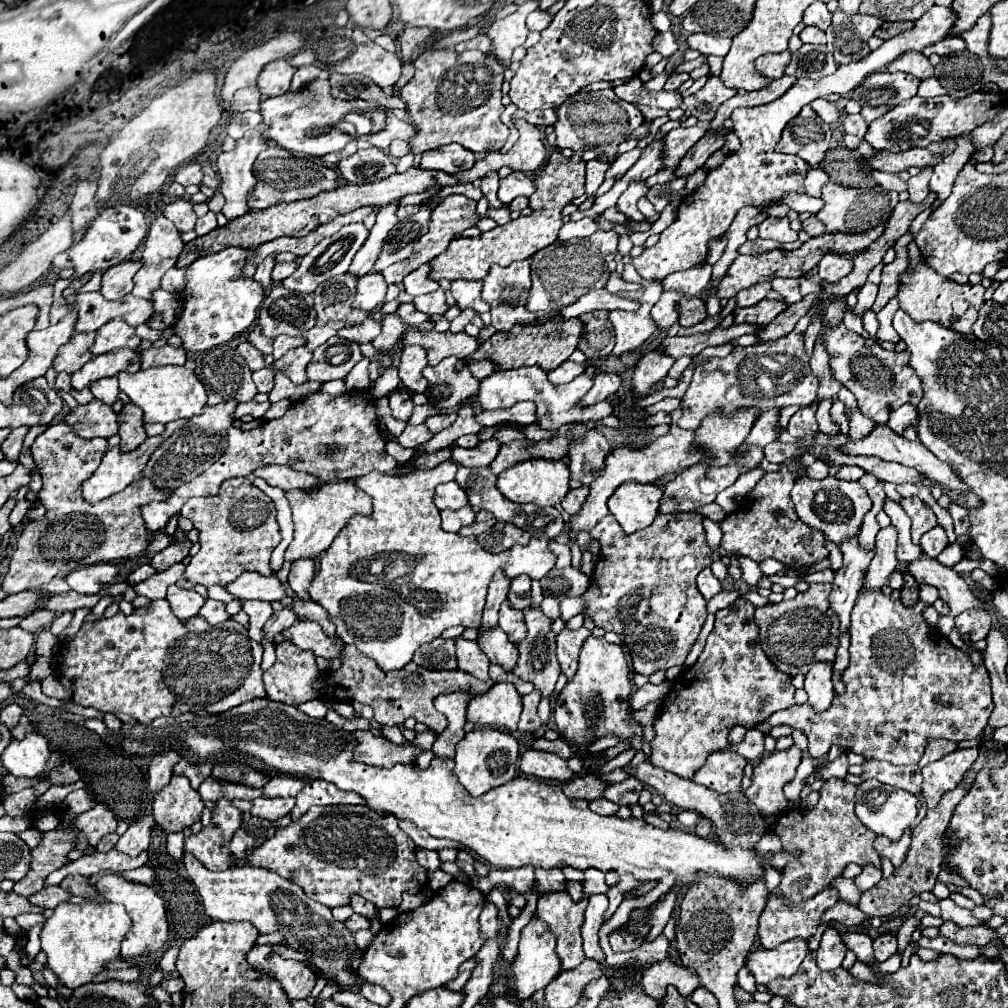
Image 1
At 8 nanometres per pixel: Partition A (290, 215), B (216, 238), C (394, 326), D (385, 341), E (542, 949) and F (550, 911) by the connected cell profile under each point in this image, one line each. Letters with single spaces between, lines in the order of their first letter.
A B
C D
E
F

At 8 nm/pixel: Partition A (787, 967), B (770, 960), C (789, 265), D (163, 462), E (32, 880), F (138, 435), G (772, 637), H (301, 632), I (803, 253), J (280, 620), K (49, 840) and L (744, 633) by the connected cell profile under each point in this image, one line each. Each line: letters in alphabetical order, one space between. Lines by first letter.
A B
C I
D
E K
F
G
H
J
L

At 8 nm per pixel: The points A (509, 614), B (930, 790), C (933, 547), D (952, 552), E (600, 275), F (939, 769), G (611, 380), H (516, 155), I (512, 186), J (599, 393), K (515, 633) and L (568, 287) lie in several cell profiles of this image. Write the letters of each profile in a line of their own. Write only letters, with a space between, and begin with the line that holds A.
A K
B F
C
D
E L
G J
H
I

